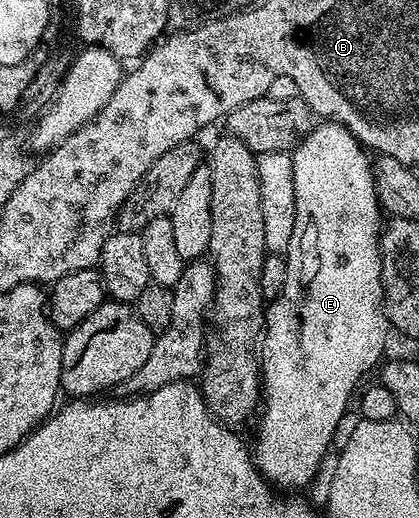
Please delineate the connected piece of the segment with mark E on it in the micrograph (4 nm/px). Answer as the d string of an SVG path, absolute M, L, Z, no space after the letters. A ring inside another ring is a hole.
M317 123L309 130L300 145L292 150L293 182L295 183L295 231L291 231L291 243L285 257L287 279L283 291L278 297L268 302L265 311L263 340L260 342L259 360L261 362L261 379L263 382L263 404L259 409L261 422L257 425L257 442L252 442L253 464L270 485L281 491L301 491L304 485L313 481L313 476L321 469L321 460L349 409L349 400L354 400L355 390L362 384L361 376L378 368L379 362L386 356L385 340L391 334L388 317L385 316L385 288L381 282L381 231L383 228L383 210L377 191L375 165L370 154L360 141L354 139L351 131L336 123Z

